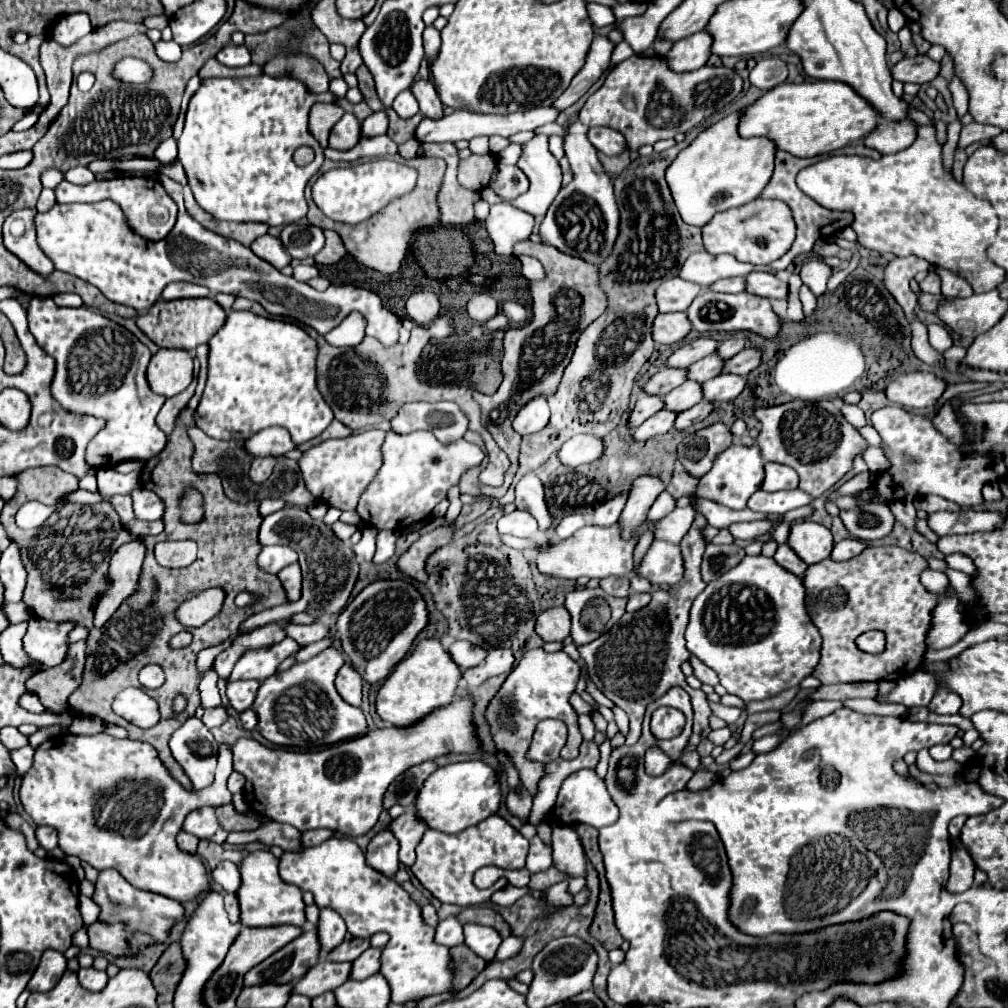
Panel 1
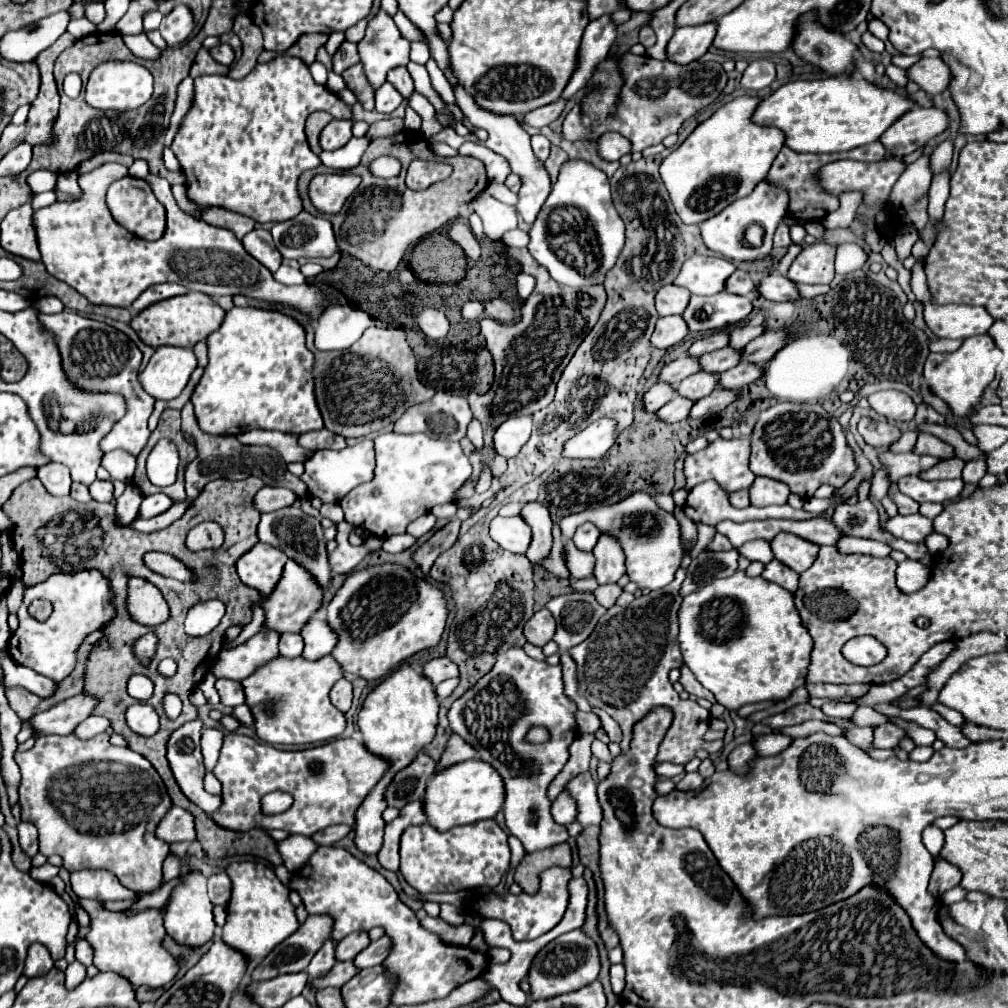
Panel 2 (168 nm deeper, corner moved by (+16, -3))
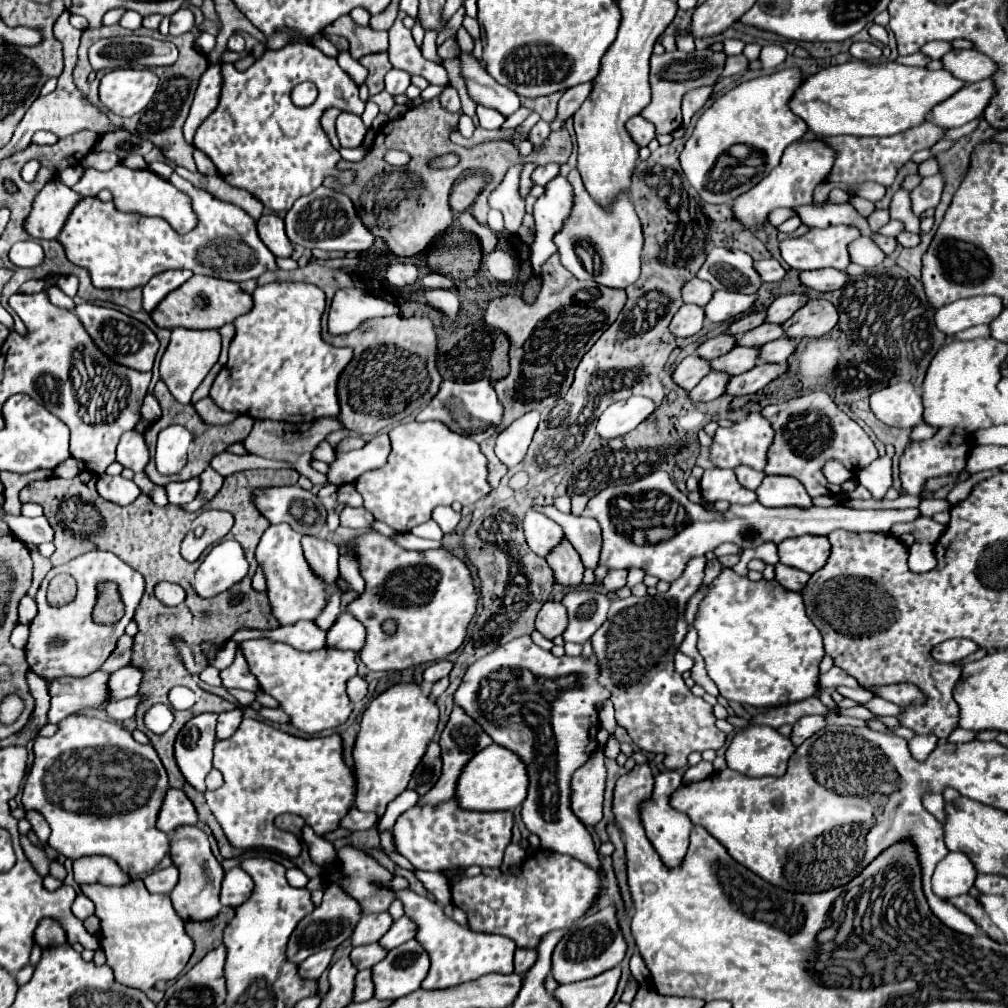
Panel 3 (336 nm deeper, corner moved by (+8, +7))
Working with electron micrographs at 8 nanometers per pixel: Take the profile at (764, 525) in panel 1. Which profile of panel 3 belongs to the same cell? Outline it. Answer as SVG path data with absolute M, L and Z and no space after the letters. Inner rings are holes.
M656 471L640 481L628 485L610 485L592 497L582 511L582 517L592 517L602 527L604 545L600 552L600 565L608 569L644 569L662 581L676 581L692 557L706 555L722 543L736 543L742 551L758 547L768 541L780 545L784 539L800 535L828 535L836 529L848 531L882 531L888 533L894 523L914 521L918 509L874 511L850 507L812 507L812 509L768 509L760 503L730 505L728 511L718 513L700 503L692 503L664 471Z

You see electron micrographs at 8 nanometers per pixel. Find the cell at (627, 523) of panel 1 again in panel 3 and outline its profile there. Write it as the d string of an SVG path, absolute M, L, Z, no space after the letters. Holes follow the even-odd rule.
M622 569L622 571L608 571L608 575L604 577L604 589L608 591L608 593L616 593L618 589L622 589L624 585L626 585L626 575L628 575L628 571L626 569Z

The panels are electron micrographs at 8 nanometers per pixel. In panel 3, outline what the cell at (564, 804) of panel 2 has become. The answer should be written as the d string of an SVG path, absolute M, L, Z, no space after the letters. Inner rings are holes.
M598 747L572 777L572 811L588 827L594 827L602 819L604 787L604 753Z

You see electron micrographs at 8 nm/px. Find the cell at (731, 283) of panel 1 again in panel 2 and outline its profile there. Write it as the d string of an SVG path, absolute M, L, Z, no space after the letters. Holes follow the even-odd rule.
M736 269L736 271L726 279L726 291L728 291L728 293L748 295L752 289L754 289L752 277L750 277L746 271L742 271L742 269Z

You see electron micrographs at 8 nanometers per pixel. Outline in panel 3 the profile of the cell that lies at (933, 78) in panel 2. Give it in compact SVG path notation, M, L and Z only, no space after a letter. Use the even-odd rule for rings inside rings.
M954 49L942 57L942 63L944 69L948 69L954 77L960 77L968 83L988 79L998 71L998 65L976 49Z

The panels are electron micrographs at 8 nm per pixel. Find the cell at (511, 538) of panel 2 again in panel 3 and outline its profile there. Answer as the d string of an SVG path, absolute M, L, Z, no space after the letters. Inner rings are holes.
M530 511L524 517L524 535L528 547L540 557L546 557L564 539L562 527L538 511Z

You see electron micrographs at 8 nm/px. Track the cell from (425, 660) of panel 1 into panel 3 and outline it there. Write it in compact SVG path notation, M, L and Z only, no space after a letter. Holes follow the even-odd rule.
M400 683L378 695L362 715L360 731L354 741L352 757L356 767L356 809L384 813L386 805L396 799L426 753L438 725L436 703L422 693L416 683Z

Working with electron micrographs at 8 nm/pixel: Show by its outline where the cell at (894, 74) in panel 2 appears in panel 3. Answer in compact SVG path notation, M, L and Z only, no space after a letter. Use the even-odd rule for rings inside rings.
M914 53L910 57L898 57L896 59L898 63L904 63L904 65L914 65L914 67L926 67L930 63L930 57L926 57L924 53Z

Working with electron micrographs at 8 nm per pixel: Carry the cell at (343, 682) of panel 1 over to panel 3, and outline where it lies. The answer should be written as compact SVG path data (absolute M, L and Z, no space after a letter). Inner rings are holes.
M356 675L354 679L348 681L348 697L350 697L352 703L362 701L366 697L366 693L368 693L368 683L362 677Z

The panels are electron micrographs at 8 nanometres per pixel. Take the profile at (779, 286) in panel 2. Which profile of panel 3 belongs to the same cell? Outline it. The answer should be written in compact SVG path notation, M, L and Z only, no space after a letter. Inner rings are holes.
M818 269L818 271L802 271L800 281L816 291L834 291L848 281L848 275L846 271L840 269Z

